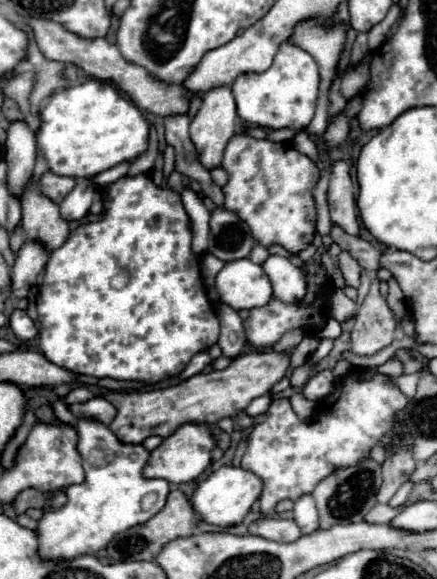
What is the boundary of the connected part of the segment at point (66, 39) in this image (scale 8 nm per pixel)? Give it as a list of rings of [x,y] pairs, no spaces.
[[[24,18],[24,22],[34,30],[34,40],[38,44],[40,52],[48,60],[72,62],[72,64],[80,66],[86,74],[94,76],[96,80],[106,80],[106,82],[116,84],[122,92],[126,92],[132,98],[132,102],[138,108],[148,110],[148,112],[152,112],[156,116],[188,114],[190,100],[188,100],[186,92],[182,90],[182,86],[156,80],[142,66],[124,60],[124,56],[120,54],[118,46],[106,42],[106,38],[82,38],[82,36],[78,36],[74,32],[68,32],[62,24],[58,24],[54,20],[44,20],[44,18]]]

